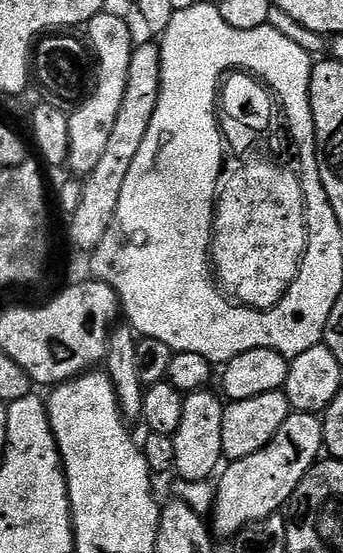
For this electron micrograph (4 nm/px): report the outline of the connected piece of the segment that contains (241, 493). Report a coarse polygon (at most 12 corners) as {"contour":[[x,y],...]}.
{"contour":[[288,415],[222,468],[209,513],[234,537],[286,508],[324,451],[322,418]]}

